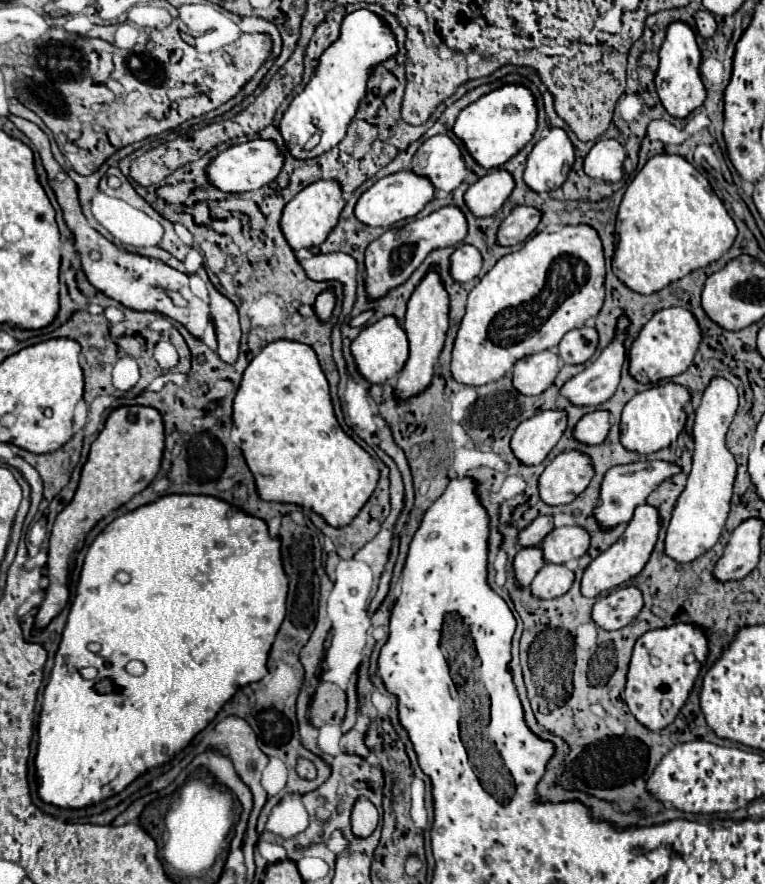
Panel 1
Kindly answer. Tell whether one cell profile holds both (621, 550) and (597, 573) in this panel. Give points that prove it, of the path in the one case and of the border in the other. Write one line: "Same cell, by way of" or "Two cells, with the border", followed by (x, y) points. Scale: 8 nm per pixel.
Same cell, by way of (607, 559)

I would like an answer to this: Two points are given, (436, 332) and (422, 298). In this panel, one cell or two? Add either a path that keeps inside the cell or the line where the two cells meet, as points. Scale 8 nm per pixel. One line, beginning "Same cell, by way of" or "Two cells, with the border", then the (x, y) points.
Same cell, by way of (431, 314)

